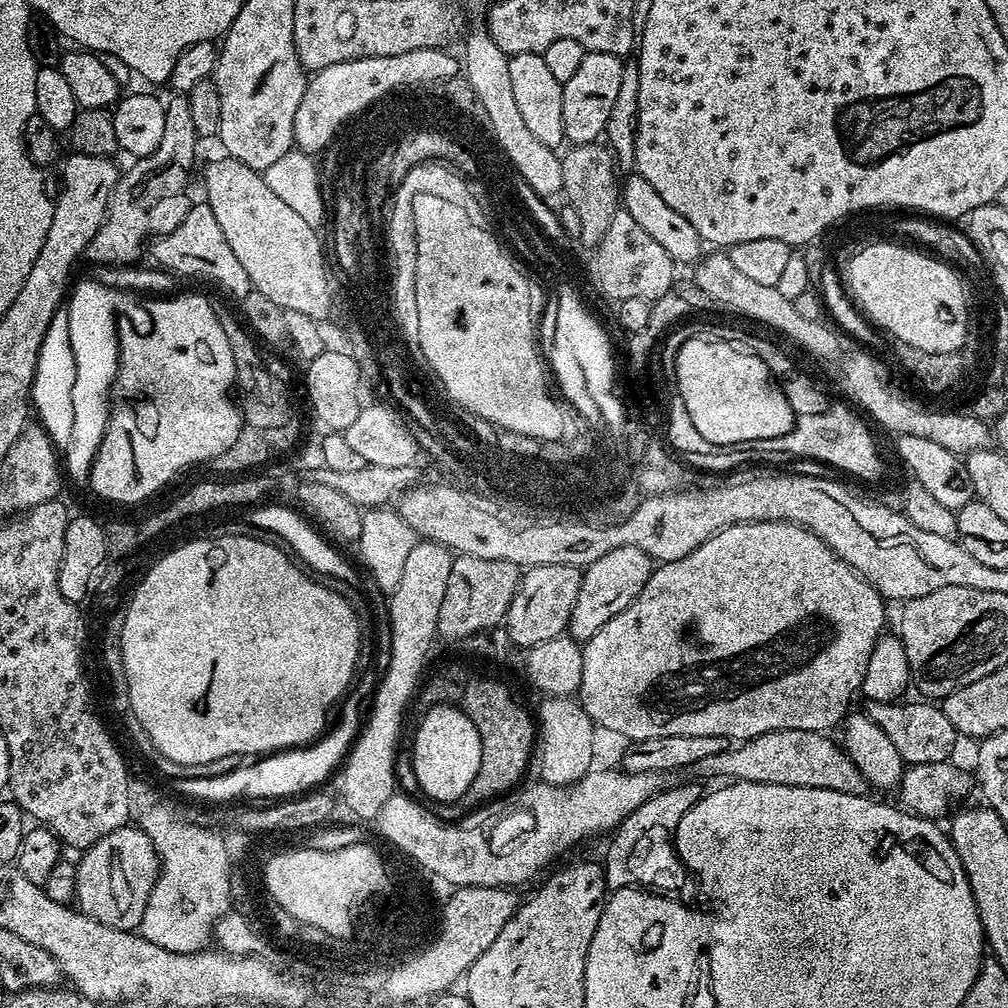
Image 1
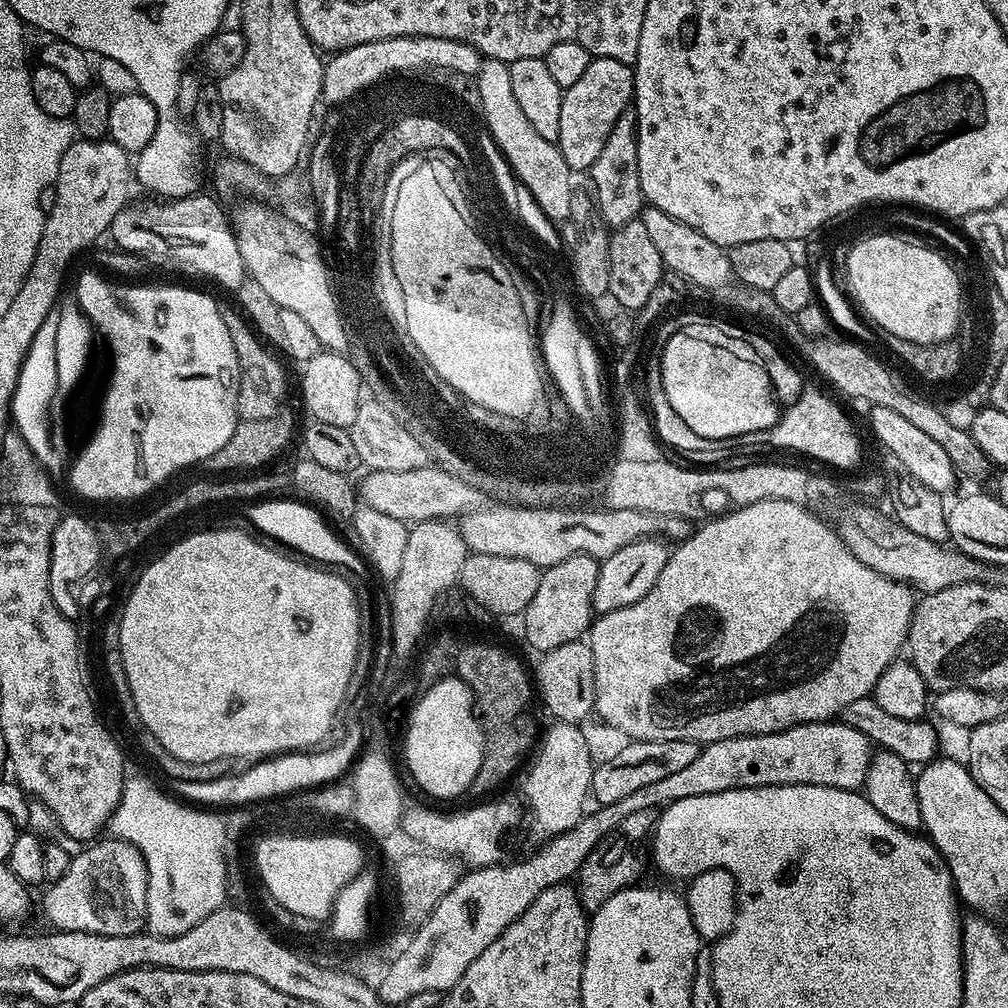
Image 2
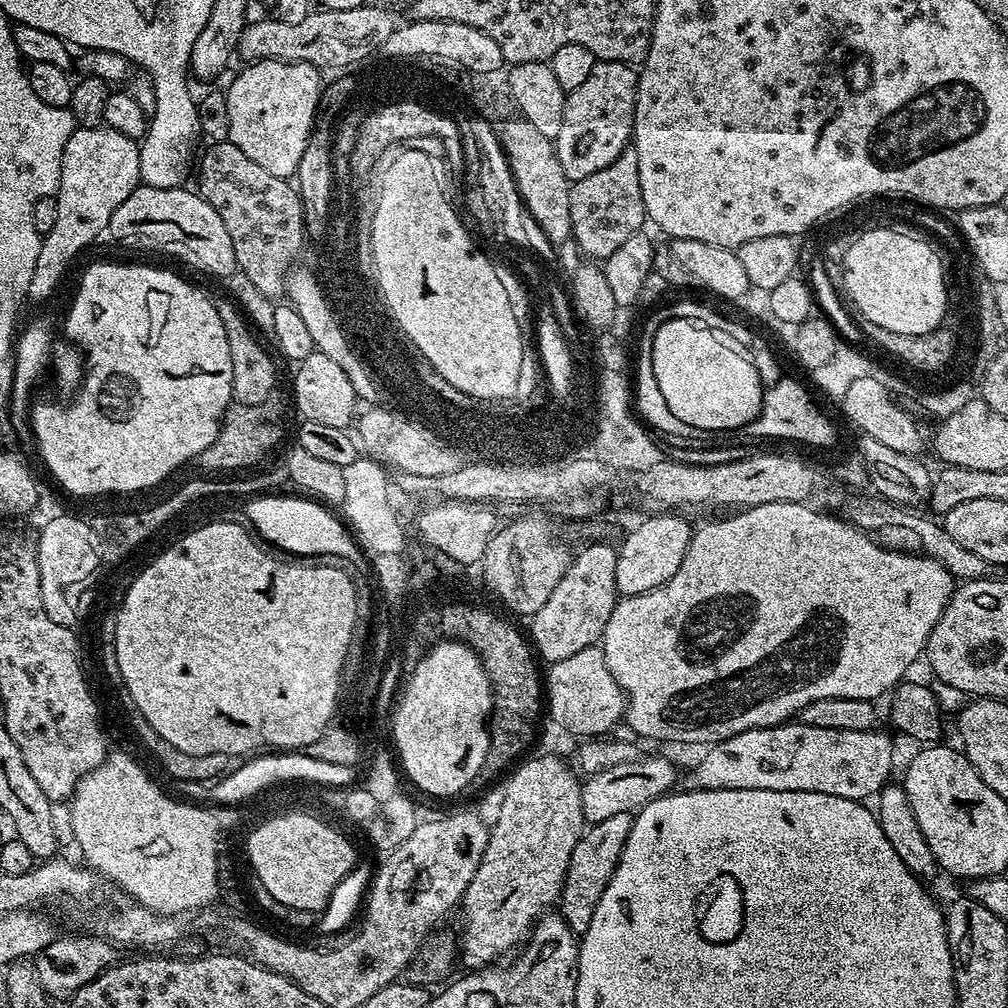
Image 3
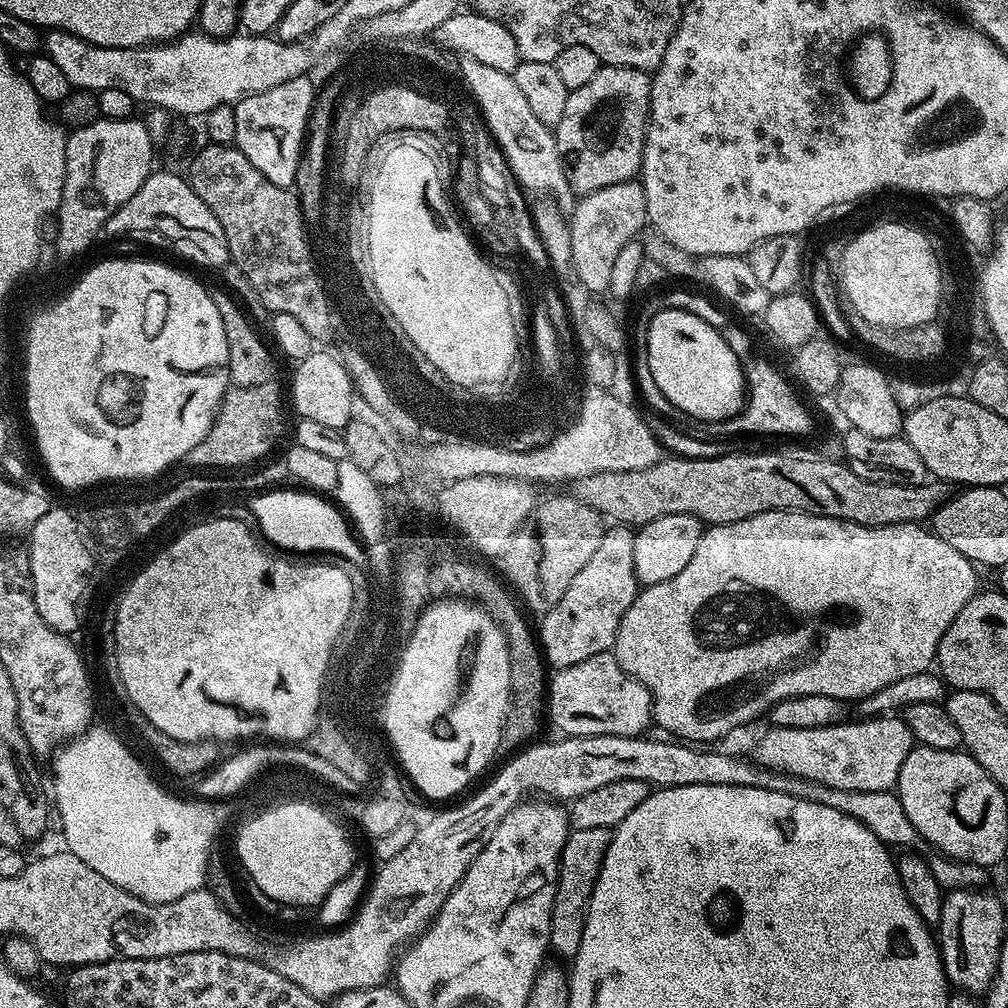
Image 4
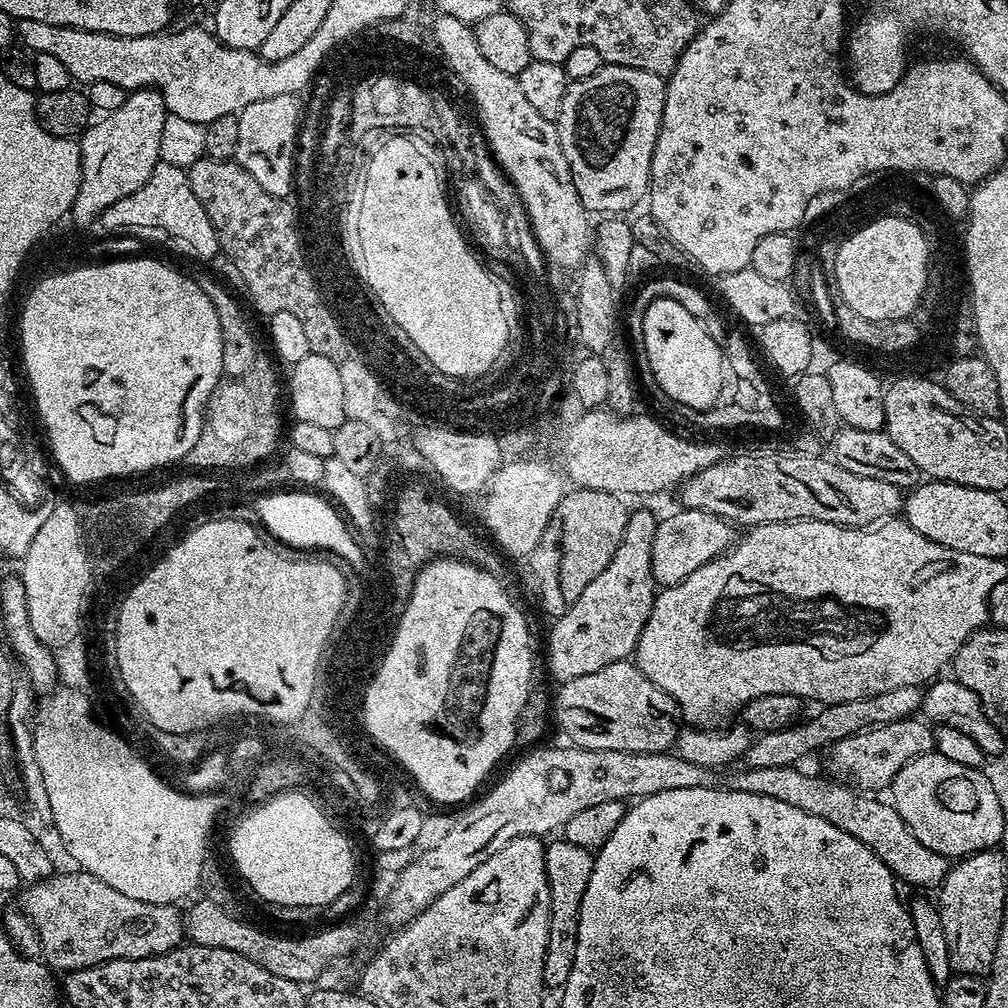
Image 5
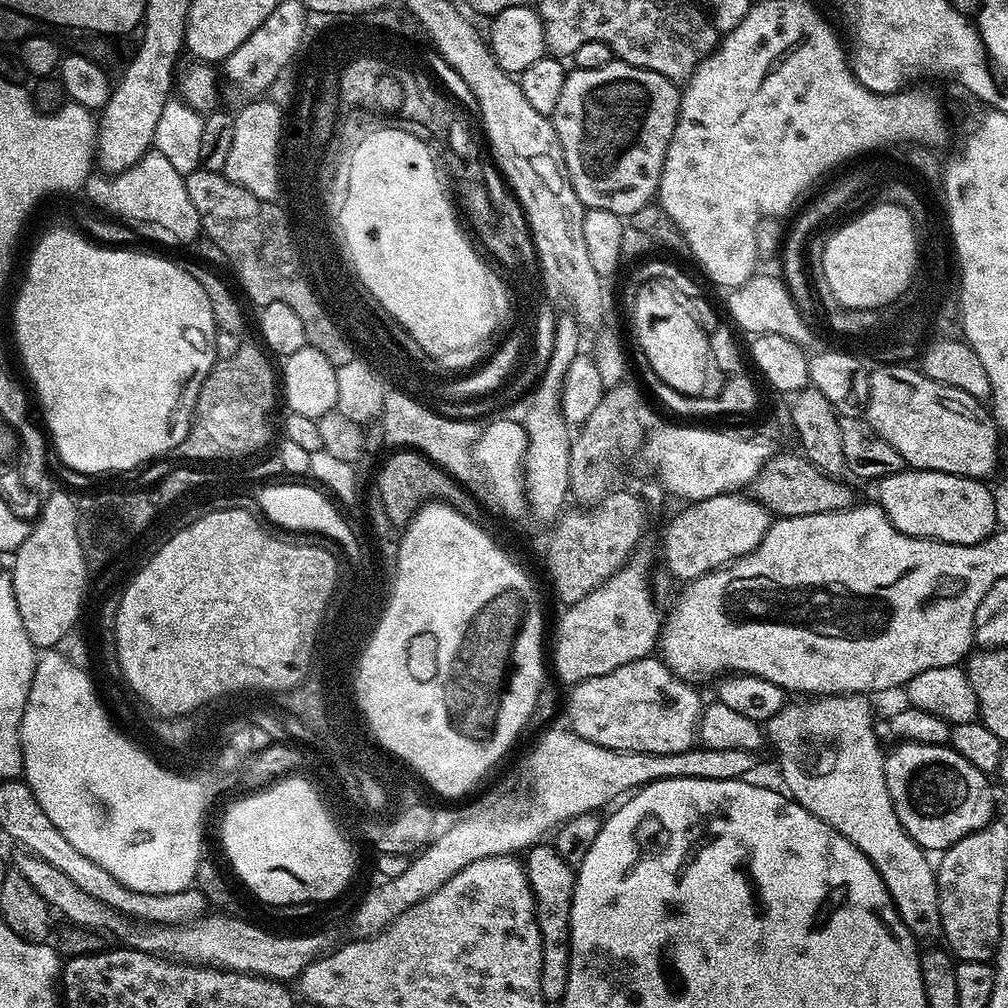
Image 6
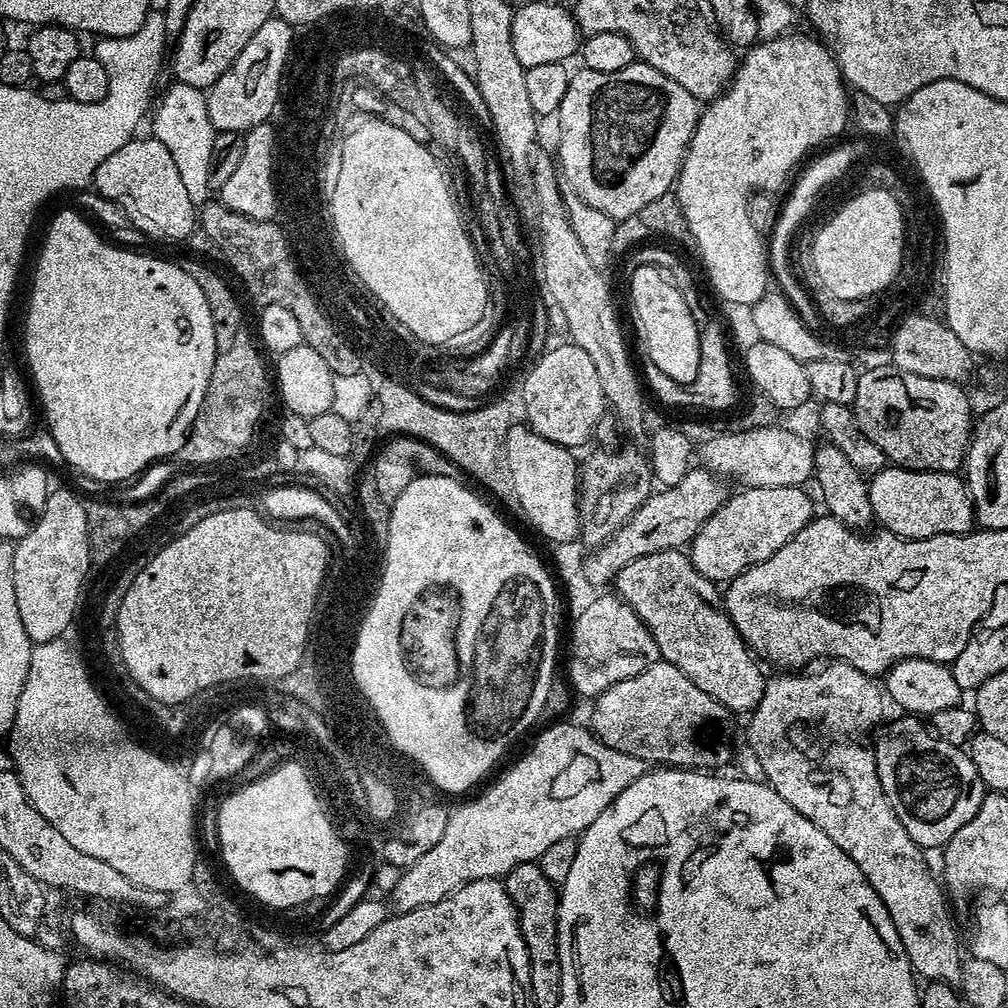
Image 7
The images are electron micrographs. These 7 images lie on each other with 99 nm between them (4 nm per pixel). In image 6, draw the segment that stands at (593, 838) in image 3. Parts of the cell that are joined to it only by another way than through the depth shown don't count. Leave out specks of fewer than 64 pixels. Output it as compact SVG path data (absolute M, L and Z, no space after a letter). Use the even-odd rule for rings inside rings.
M548 842L532 845L527 849L522 863L532 893L536 899L536 921L542 934L542 994L545 1001L559 1002L566 994L566 982L570 970L570 906L574 898L576 868L558 854L555 846Z

